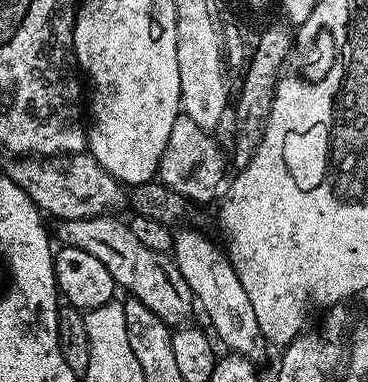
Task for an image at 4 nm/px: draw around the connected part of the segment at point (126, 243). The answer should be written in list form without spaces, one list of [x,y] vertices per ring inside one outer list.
[[[106,213],[94,214],[94,216],[91,218],[69,218],[58,223],[59,234],[61,237],[63,237],[63,240],[65,240],[66,245],[81,248],[81,252],[89,252],[89,256],[97,256],[97,260],[101,260],[101,264],[105,264],[105,269],[109,272],[109,276],[113,276],[113,280],[115,281],[116,287],[118,287],[120,291],[128,290],[126,293],[130,295],[130,297],[136,298],[137,300],[141,300],[141,304],[145,304],[145,308],[149,308],[149,312],[157,312],[157,316],[161,316],[161,320],[167,323],[168,326],[172,328],[178,328],[184,325],[184,323],[186,323],[188,319],[190,319],[187,317],[189,317],[190,314],[194,312],[194,310],[196,312],[197,303],[193,291],[191,291],[189,288],[189,284],[185,282],[184,276],[178,270],[178,264],[175,262],[174,257],[172,257],[170,253],[154,251],[141,244],[141,241],[137,240],[136,236],[131,231],[130,225],[128,225],[126,221],[122,222],[121,219],[115,217],[119,216],[112,216],[110,213]]]

